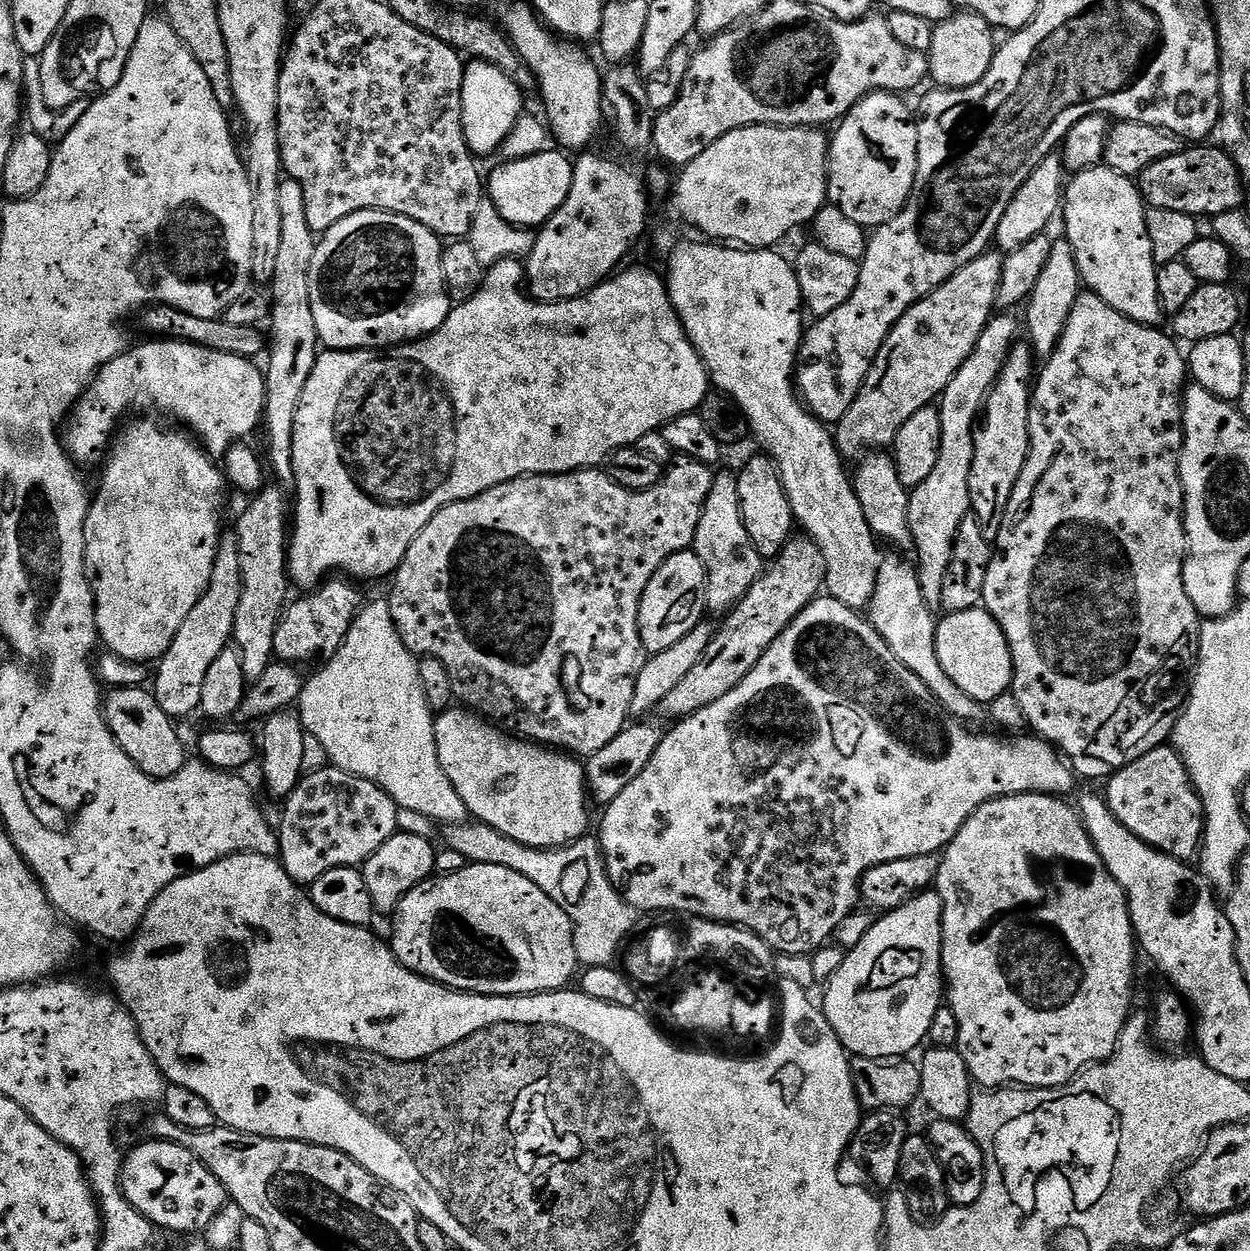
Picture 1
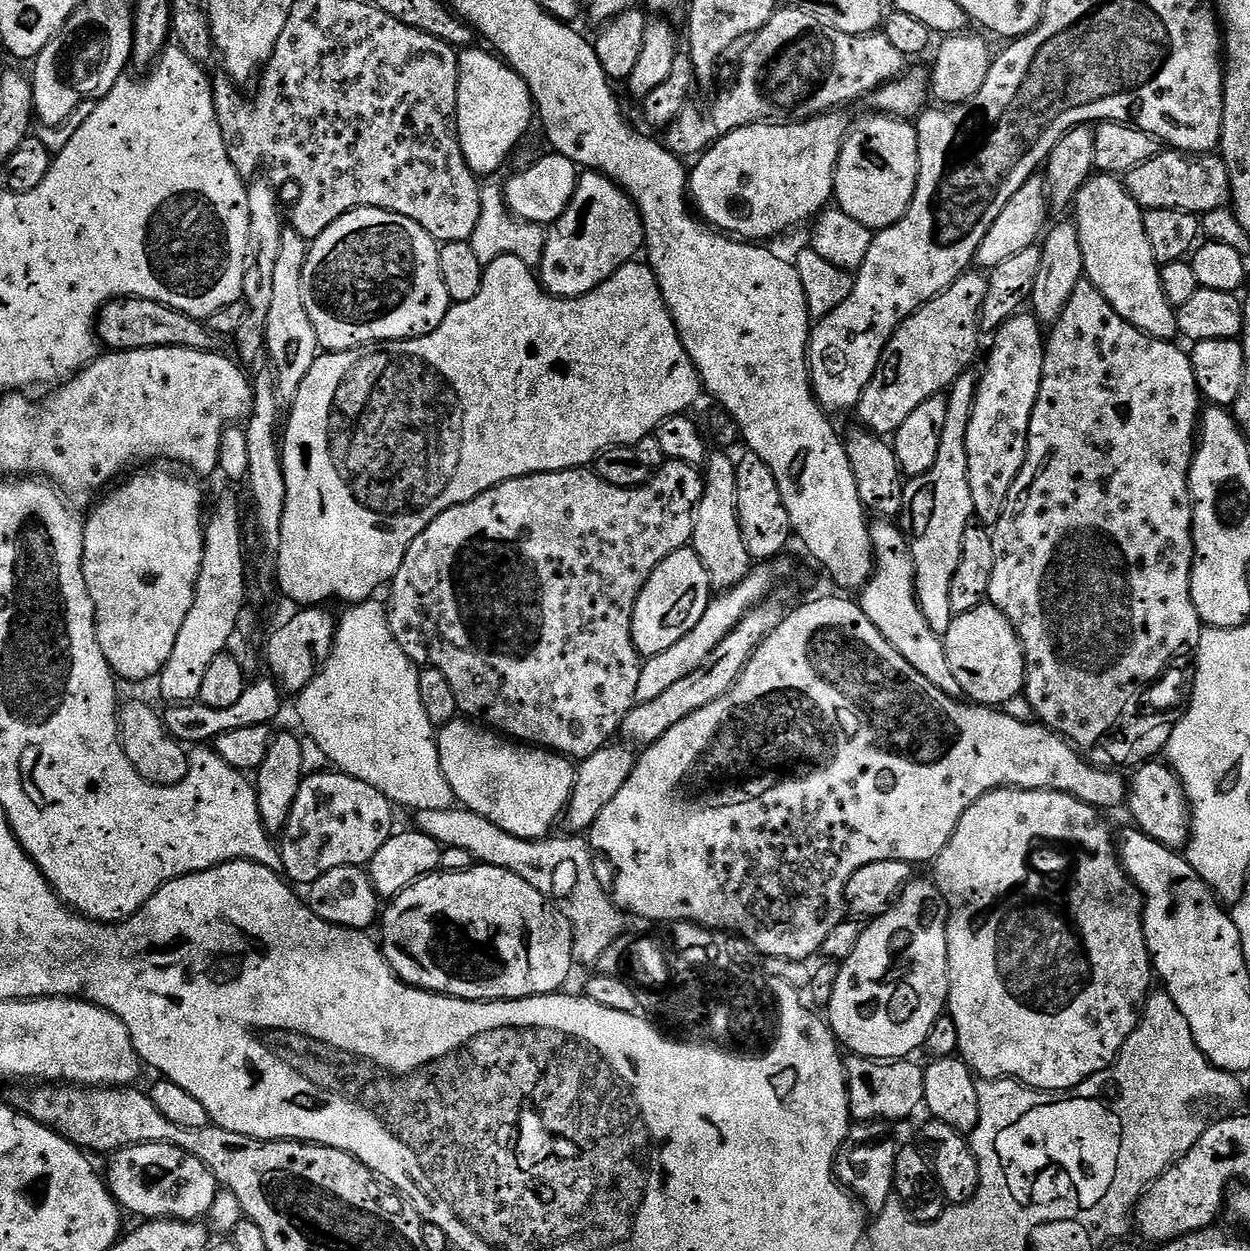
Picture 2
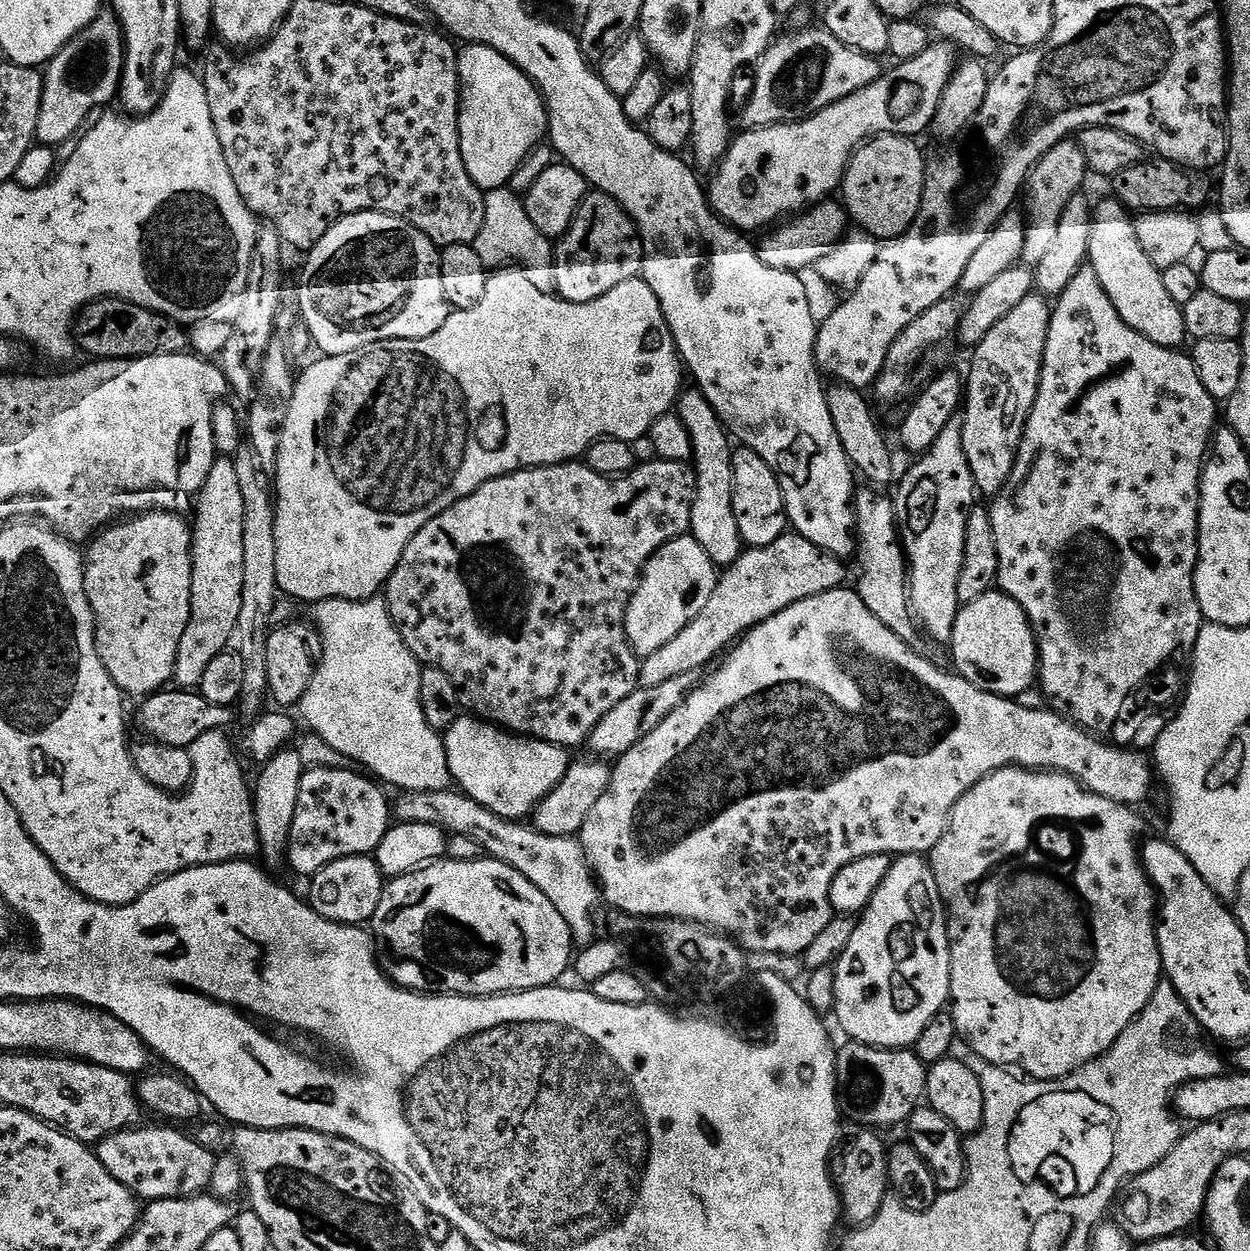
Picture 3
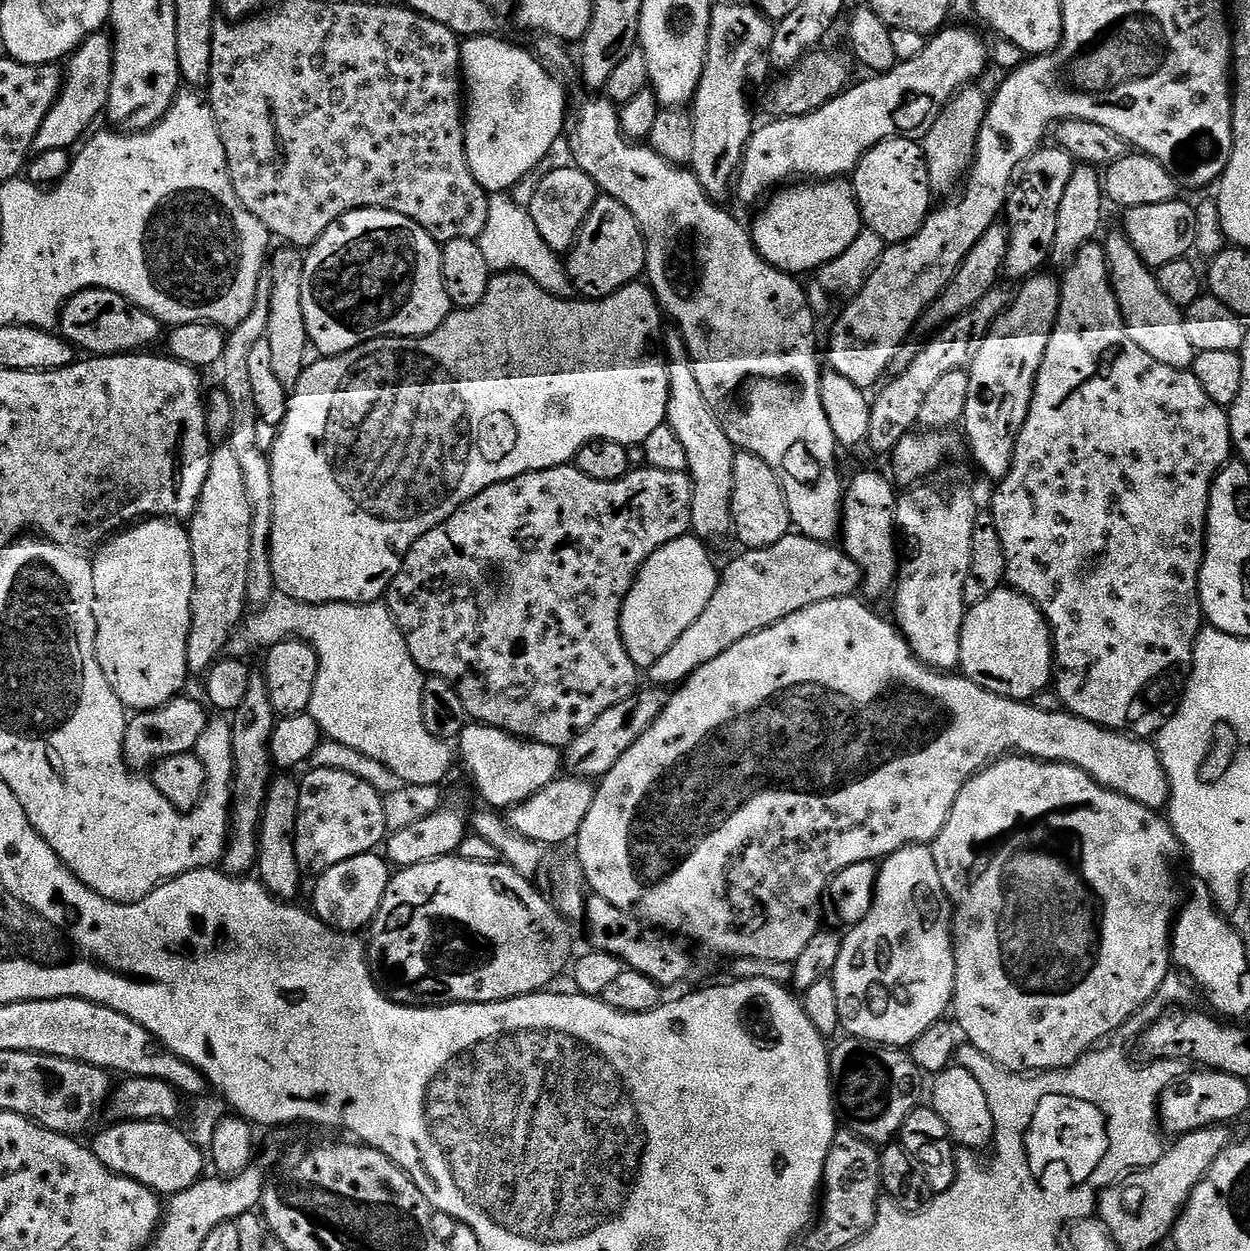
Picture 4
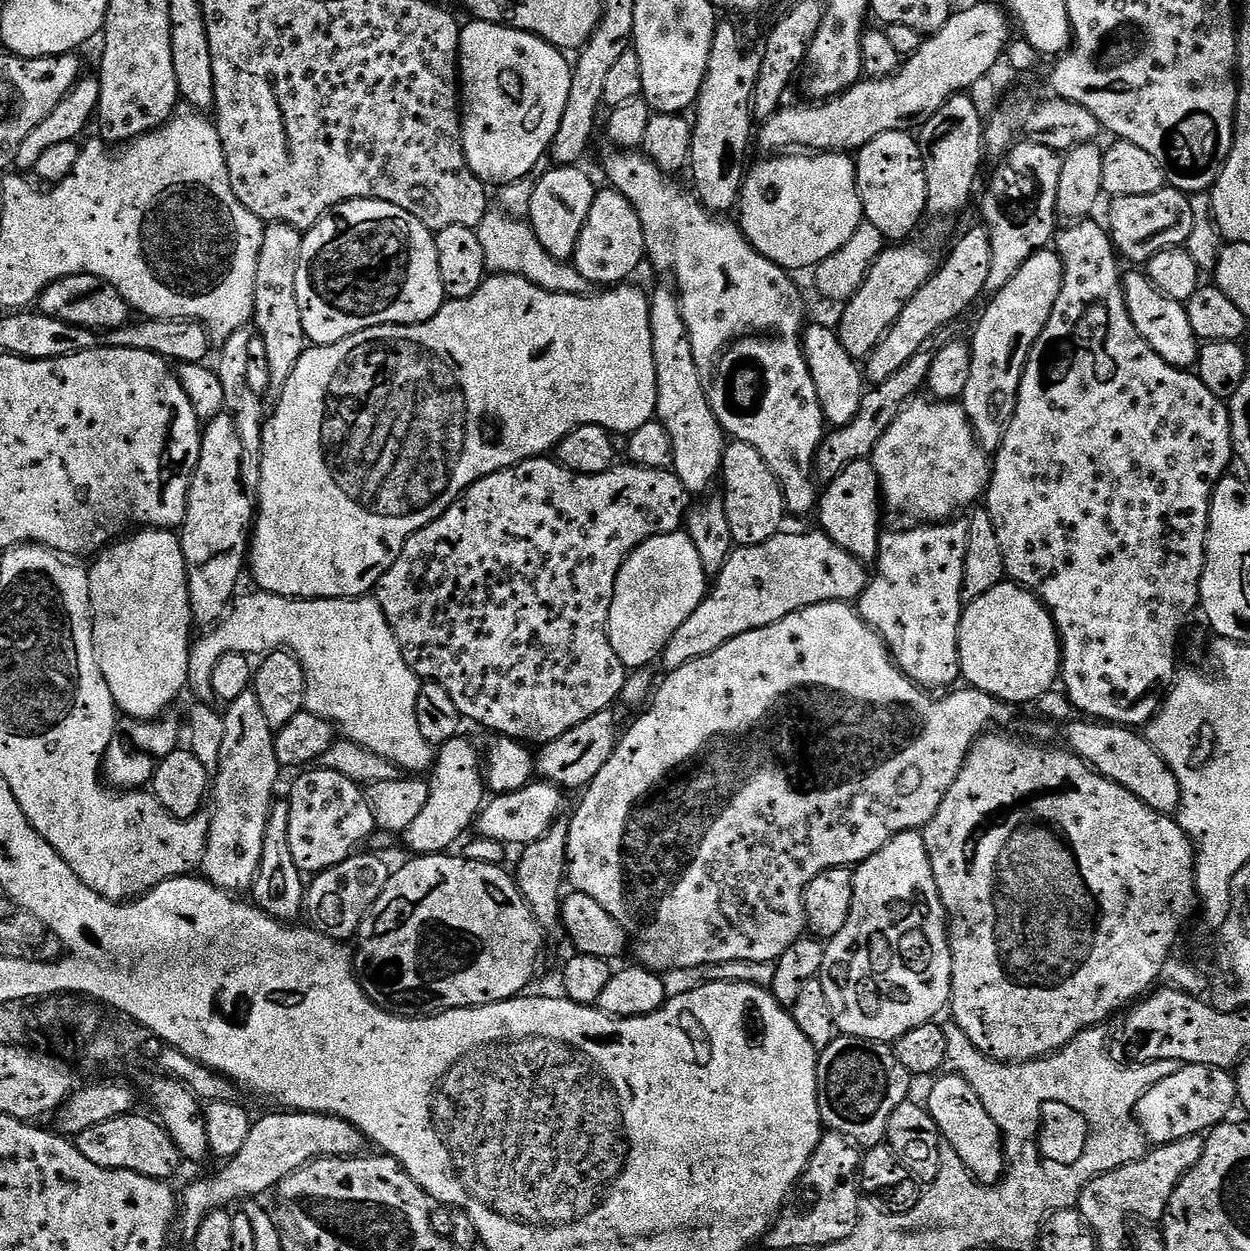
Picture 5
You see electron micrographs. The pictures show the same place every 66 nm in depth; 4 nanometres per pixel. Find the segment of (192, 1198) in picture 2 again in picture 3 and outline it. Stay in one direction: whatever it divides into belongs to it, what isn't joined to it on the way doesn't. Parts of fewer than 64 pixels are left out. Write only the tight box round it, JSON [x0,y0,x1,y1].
[95,1126,217,1201]

